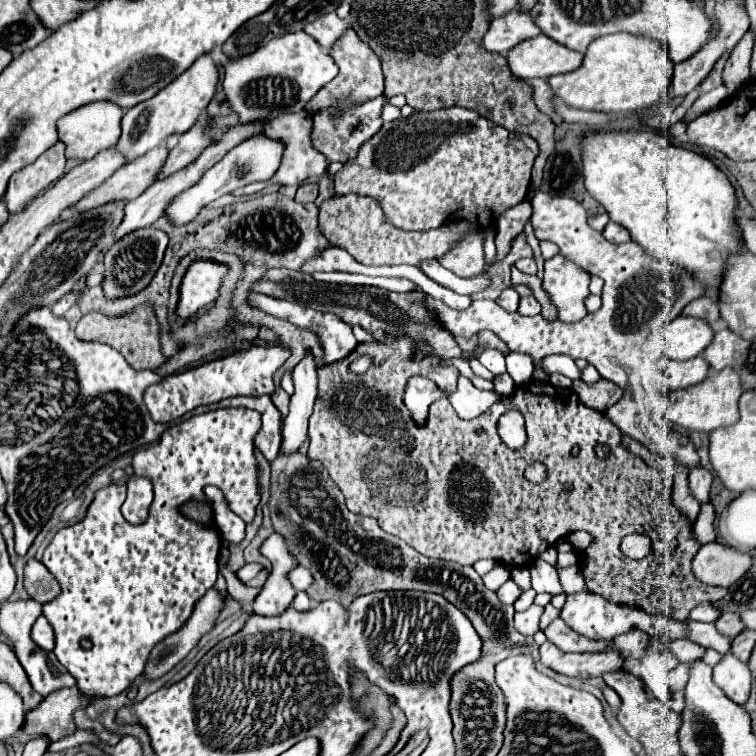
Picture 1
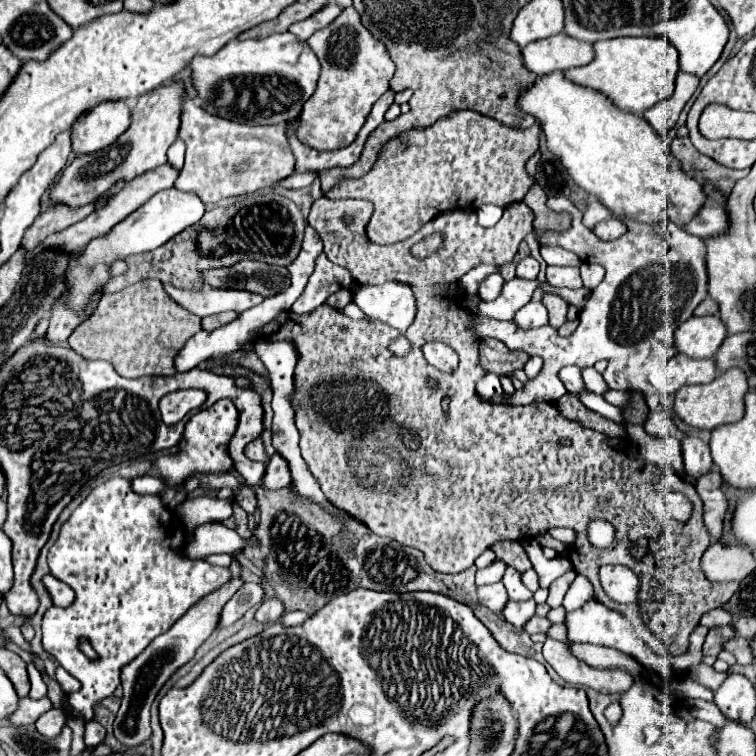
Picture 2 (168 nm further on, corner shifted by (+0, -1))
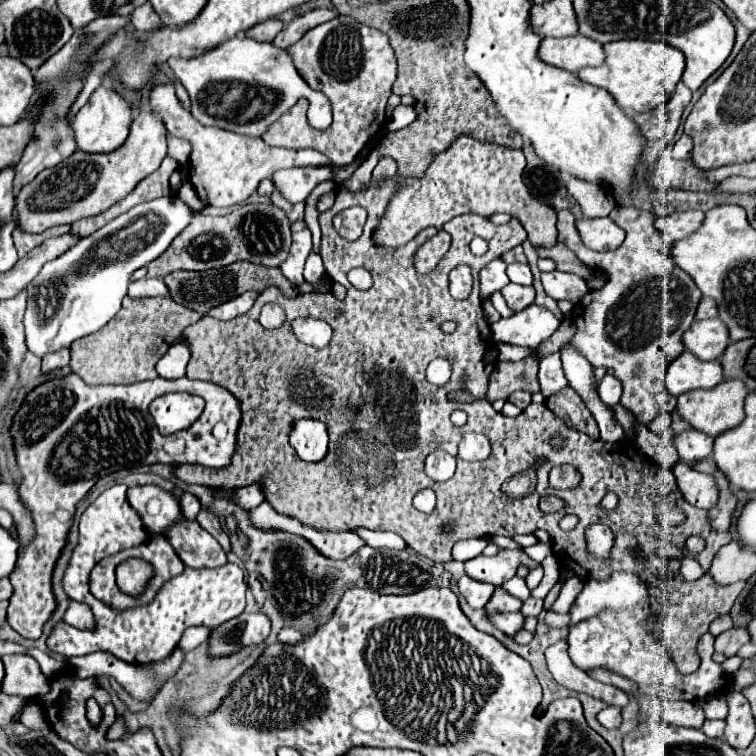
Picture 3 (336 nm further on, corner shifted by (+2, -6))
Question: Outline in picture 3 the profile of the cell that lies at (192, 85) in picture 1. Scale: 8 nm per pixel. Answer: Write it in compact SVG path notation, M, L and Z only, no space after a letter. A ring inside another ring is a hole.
M140 111L130 127L130 135L122 147L112 153L90 155L76 151L66 161L42 171L30 185L22 187L16 197L18 225L28 233L42 233L48 227L74 223L82 217L98 215L112 203L126 197L144 177L154 173L168 155L168 137L164 121L148 111Z

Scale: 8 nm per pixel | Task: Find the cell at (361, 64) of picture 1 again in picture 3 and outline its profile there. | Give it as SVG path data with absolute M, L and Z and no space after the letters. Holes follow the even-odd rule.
M338 15L332 21L310 29L310 33L294 43L288 53L292 55L296 69L302 73L302 77L306 77L308 85L328 97L334 111L334 121L324 131L314 129L306 117L308 101L298 101L298 105L280 117L262 139L268 145L284 149L320 151L332 165L352 163L368 139L376 137L386 123L386 103L392 93L390 87L396 81L396 57L390 49L388 37L348 15Z

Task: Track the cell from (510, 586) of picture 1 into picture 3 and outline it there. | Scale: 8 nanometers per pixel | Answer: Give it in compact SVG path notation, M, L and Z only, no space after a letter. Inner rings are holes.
M466 575L458 581L458 589L460 589L460 595L462 595L462 597L468 601L468 605L474 607L474 609L484 609L486 603L490 601L492 593L494 593L494 585L474 581L474 579L466 577Z

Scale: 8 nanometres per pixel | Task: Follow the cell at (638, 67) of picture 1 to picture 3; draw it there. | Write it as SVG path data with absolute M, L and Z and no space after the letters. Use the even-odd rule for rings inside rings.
M626 39L606 43L604 53L606 53L604 63L600 67L580 69L578 79L606 89L608 93L612 93L612 97L622 109L632 109L636 113L644 113L666 103L674 93L674 87L684 71L684 55L676 47L670 47L668 43Z

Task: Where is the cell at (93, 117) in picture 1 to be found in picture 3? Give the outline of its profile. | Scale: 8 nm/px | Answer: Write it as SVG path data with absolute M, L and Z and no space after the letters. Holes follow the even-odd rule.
M100 85L90 101L74 115L72 121L72 131L74 131L74 141L76 147L84 153L108 153L118 149L130 131L130 123L132 123L132 111L130 105L112 89L106 89L104 85Z

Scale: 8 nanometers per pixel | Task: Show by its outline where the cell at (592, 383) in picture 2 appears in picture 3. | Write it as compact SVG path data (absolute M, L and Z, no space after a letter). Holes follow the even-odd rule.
M604 375L598 385L598 393L606 405L618 405L622 395L622 385L614 375Z

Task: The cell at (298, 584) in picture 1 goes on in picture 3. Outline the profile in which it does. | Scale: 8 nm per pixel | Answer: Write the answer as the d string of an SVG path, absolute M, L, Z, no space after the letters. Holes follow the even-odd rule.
M188 627L188 629L184 631L178 647L180 647L182 651L192 651L192 649L196 649L200 643L206 643L206 641L210 639L210 633L212 633L212 631L214 631L212 627Z

